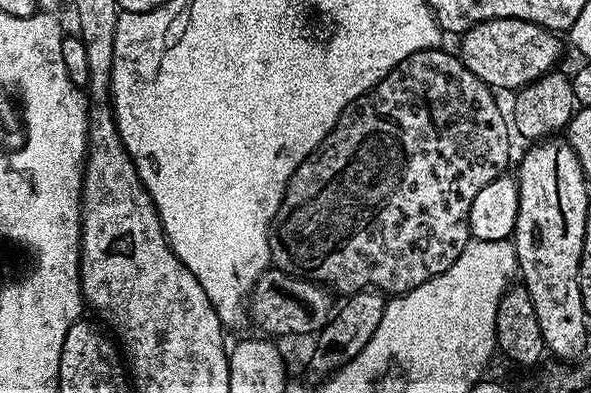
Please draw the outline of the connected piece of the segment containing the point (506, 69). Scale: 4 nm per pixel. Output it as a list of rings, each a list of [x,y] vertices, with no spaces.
[[[492,19],[476,23],[460,39],[461,64],[498,92],[516,92],[540,75],[546,75],[558,66],[557,58],[561,55],[561,43],[557,40],[560,38],[554,32],[522,19]]]

